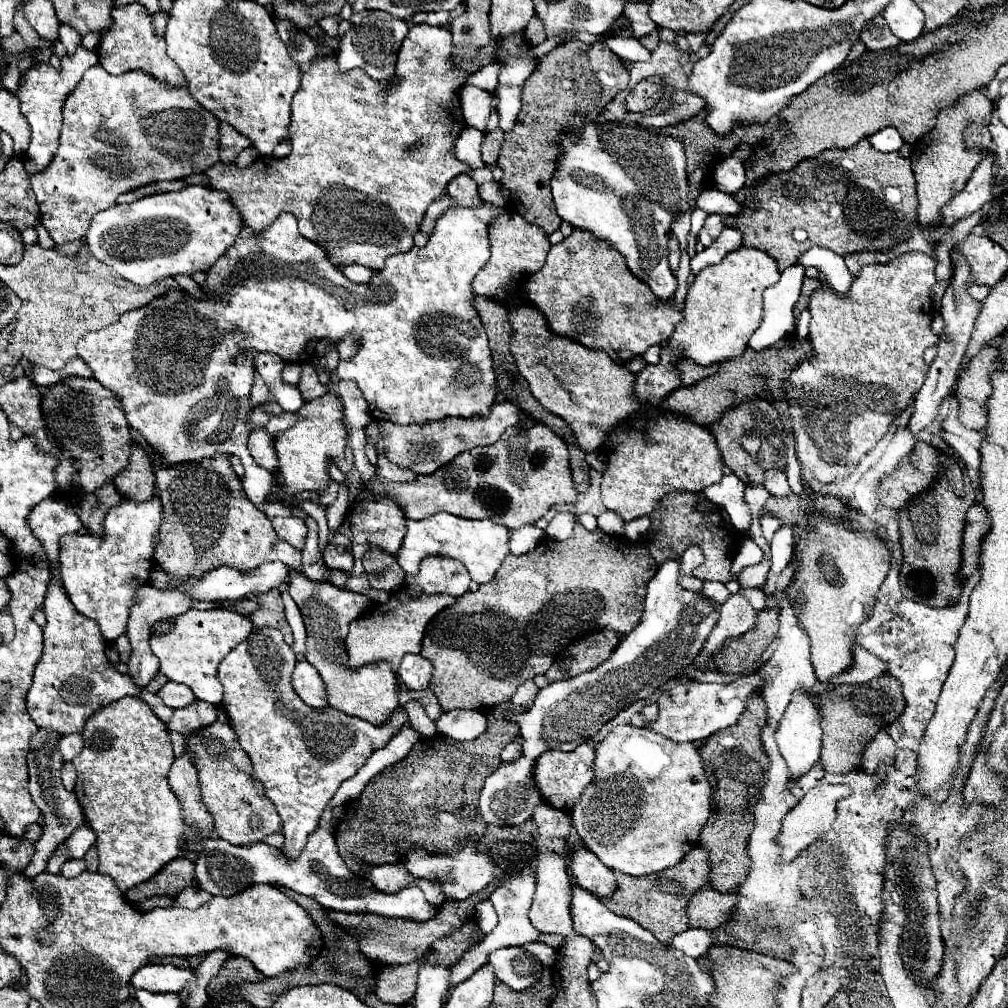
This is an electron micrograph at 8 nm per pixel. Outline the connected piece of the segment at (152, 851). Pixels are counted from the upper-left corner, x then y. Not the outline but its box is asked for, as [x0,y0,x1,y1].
[73,696,195,892]

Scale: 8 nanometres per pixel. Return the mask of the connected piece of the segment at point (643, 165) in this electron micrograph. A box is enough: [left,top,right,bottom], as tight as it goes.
[551,122,689,302]

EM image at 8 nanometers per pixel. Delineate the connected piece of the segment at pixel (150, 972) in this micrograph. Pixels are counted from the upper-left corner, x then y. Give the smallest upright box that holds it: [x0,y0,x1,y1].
[131,964,193,992]

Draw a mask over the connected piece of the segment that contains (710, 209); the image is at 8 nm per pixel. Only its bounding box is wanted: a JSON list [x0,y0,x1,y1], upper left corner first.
[697,188,741,214]

